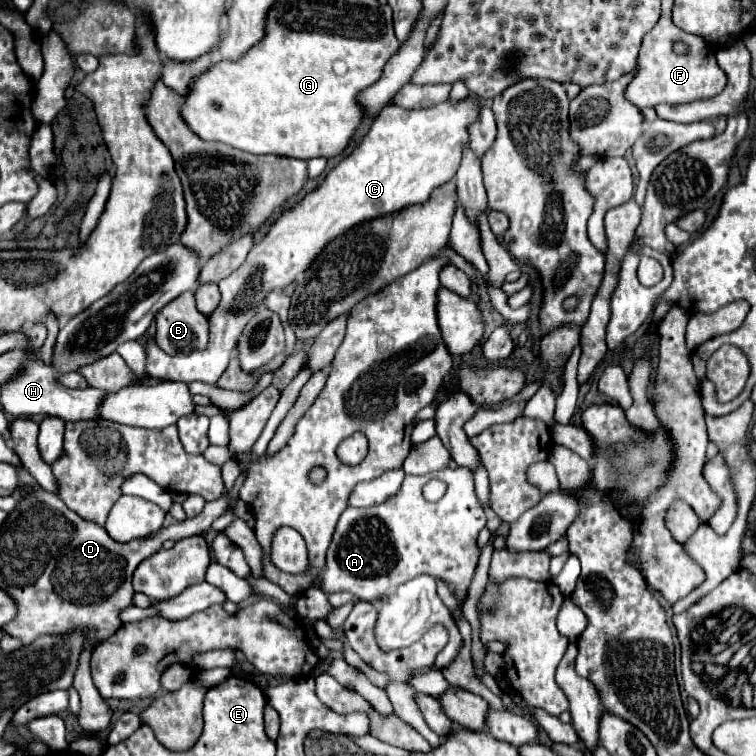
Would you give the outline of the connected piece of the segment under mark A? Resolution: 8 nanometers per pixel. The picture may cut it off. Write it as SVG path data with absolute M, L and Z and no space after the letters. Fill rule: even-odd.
M447 468L425 476L405 476L401 490L385 504L373 508L347 508L341 514L327 550L321 590L325 594L347 590L371 602L417 574L431 574L433 578L453 584L455 596L463 602L481 554L477 534L483 526L485 510L475 496L471 470ZM431 478L447 482L447 492L439 502L427 502L421 494L423 484Z

